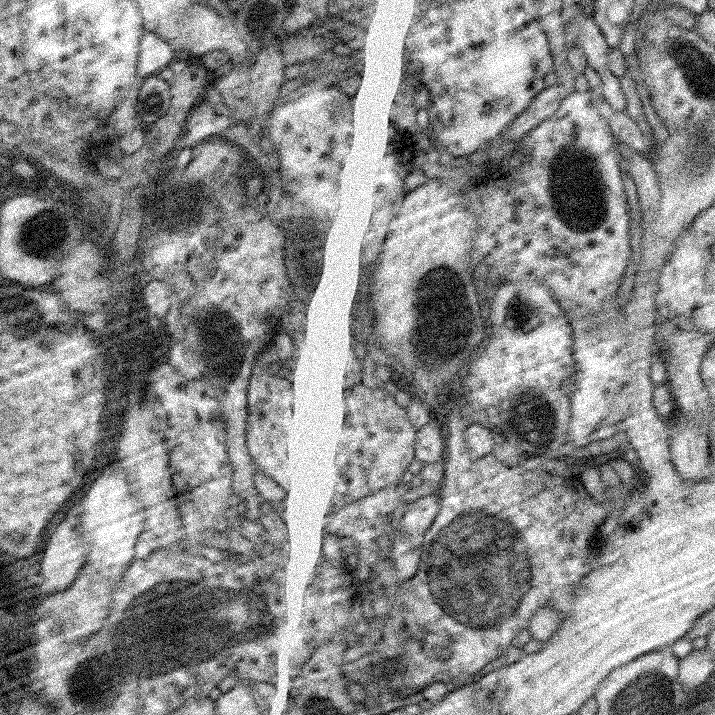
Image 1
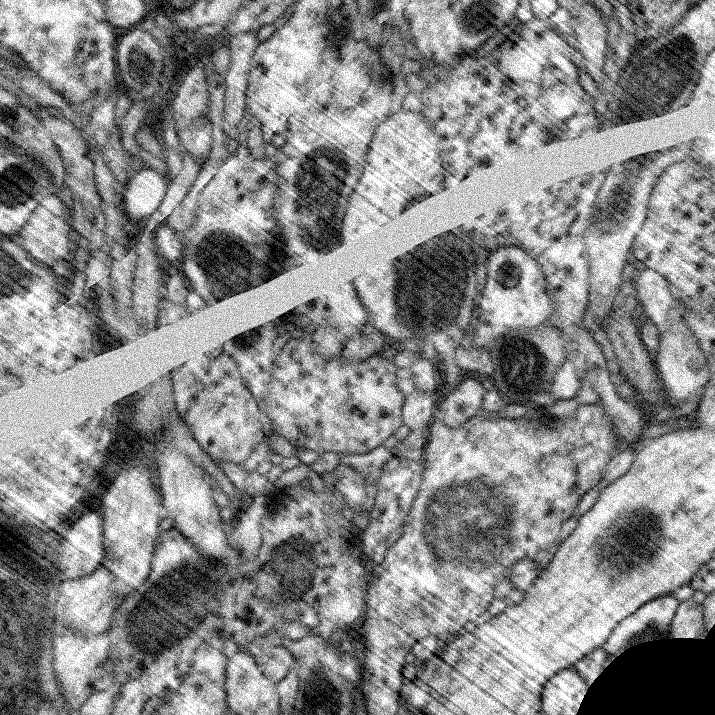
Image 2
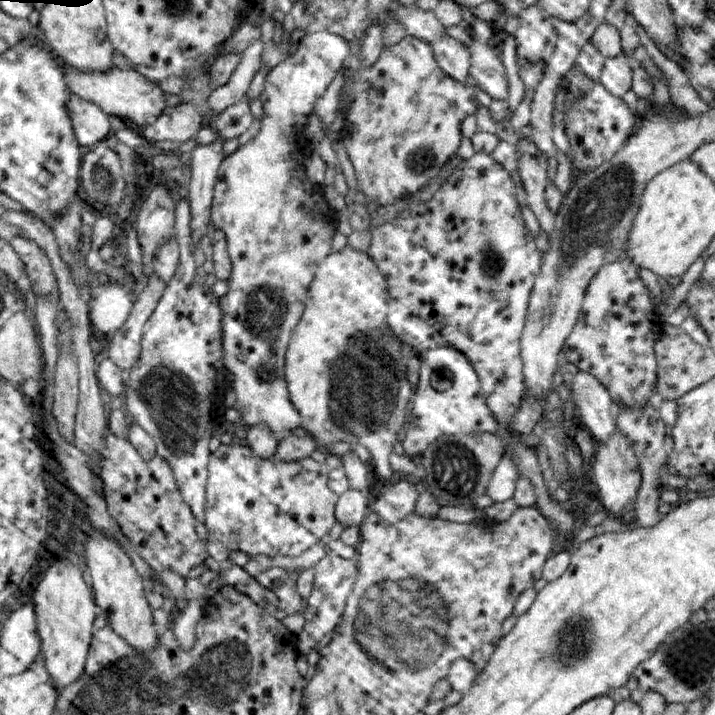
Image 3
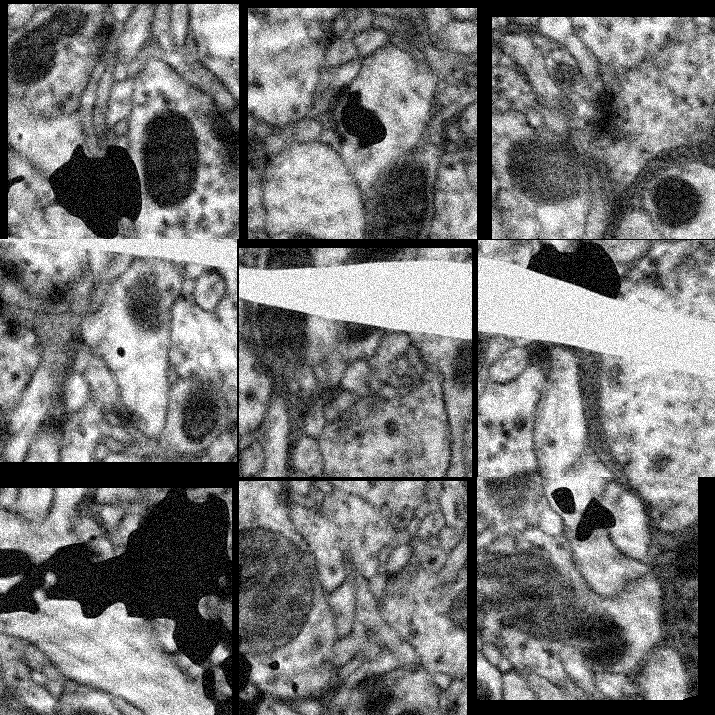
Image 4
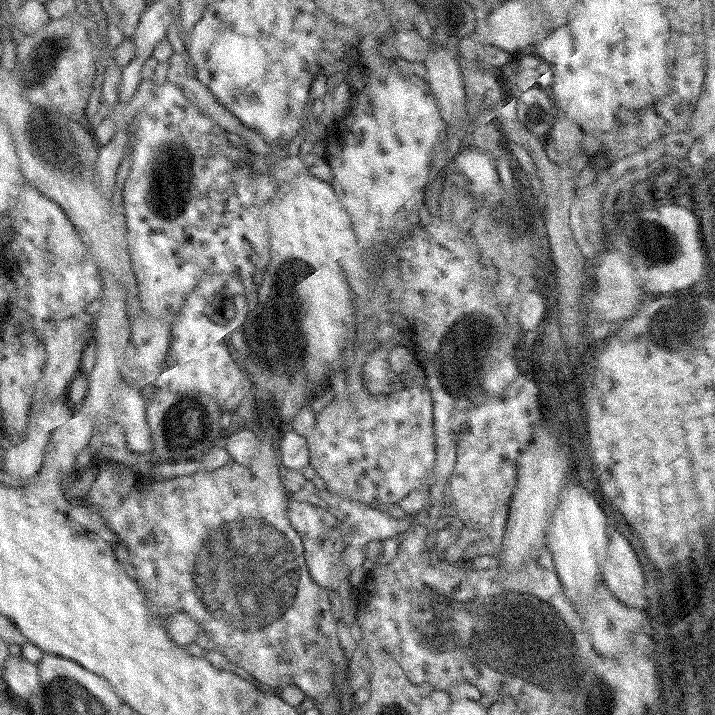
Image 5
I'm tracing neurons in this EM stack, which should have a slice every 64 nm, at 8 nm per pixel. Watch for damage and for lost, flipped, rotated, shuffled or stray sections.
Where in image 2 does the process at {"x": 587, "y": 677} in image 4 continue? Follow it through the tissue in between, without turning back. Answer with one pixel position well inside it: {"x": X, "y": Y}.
{"x": 125, "y": 714}

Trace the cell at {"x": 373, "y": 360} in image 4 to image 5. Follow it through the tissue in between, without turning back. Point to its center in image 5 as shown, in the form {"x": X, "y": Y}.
{"x": 376, "y": 374}

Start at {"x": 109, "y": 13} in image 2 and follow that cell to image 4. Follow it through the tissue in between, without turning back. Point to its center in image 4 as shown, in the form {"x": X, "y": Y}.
{"x": 554, "y": 25}

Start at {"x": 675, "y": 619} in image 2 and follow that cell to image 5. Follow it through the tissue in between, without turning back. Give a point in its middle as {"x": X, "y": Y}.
{"x": 20, "y": 675}

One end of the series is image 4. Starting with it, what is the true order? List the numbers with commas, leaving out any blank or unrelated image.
4, 1, 5, 3, 2

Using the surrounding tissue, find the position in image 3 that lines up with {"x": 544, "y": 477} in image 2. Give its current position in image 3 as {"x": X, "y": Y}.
{"x": 477, "y": 578}

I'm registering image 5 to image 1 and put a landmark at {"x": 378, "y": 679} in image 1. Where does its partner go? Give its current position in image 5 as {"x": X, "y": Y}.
{"x": 341, "y": 684}

